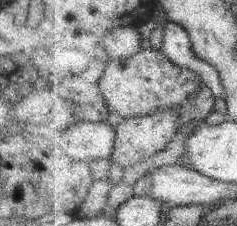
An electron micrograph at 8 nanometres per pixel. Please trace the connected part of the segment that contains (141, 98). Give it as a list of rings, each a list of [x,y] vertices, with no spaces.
[[[146,47],[129,57],[111,58],[106,68],[99,85],[109,109],[115,111],[122,120],[146,117],[161,108],[170,107],[179,114],[182,126],[190,120],[204,120],[214,111],[216,98],[213,90],[202,82],[201,75],[178,66],[162,50]]]

